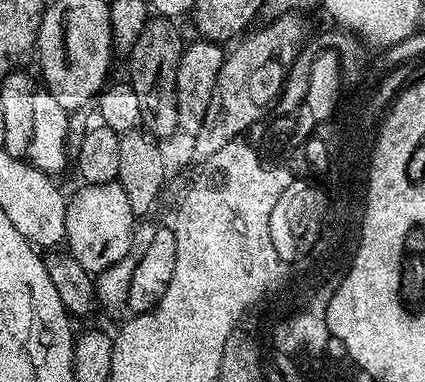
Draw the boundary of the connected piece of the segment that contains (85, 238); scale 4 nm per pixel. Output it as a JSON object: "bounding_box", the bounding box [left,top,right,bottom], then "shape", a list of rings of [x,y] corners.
{"bounding_box":[66,182,134,274],"shape":[[[117,182],[114,184],[84,184],[66,200],[67,255],[78,258],[81,266],[93,274],[106,271],[124,258],[131,246],[134,217],[130,198]]]}

